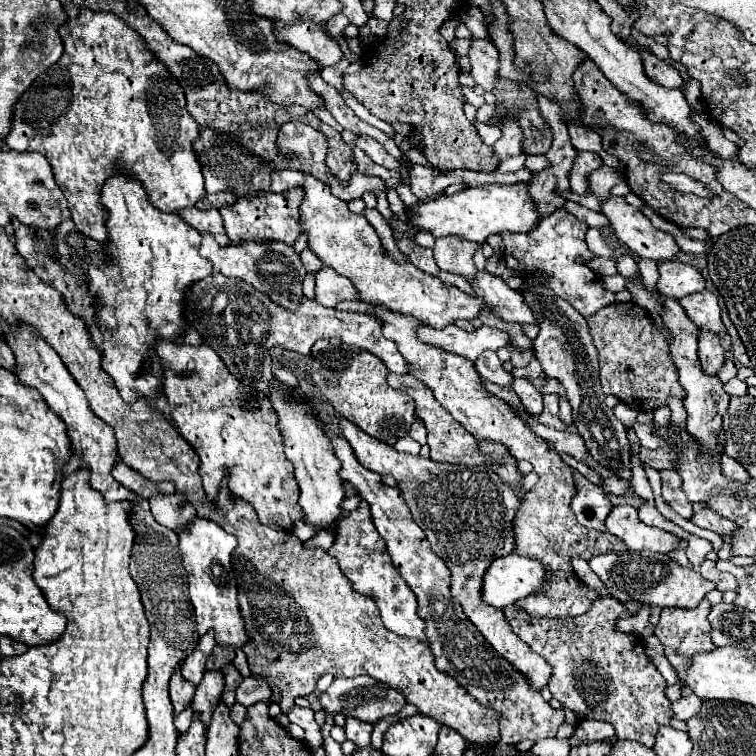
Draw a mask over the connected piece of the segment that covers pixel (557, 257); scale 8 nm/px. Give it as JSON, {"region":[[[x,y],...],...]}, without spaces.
{"region":[[[558,208],[550,216],[542,218],[542,222],[526,234],[514,234],[514,232],[502,234],[502,240],[506,244],[504,248],[506,266],[516,270],[518,274],[526,274],[532,268],[552,274],[548,288],[552,288],[556,296],[568,300],[584,318],[588,318],[600,308],[614,304],[614,294],[600,284],[598,276],[586,264],[574,262],[576,256],[582,256],[584,260],[594,258],[594,254],[588,250],[584,240],[586,232],[588,232],[588,226],[584,222],[578,222],[578,218],[570,214],[566,208]]]}

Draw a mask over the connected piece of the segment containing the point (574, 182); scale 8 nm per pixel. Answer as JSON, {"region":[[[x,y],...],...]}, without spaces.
{"region":[[[578,150],[576,160],[574,160],[574,166],[570,170],[570,186],[572,186],[572,192],[586,194],[588,192],[588,176],[600,164],[602,164],[602,160],[600,160],[600,156],[596,152]]]}

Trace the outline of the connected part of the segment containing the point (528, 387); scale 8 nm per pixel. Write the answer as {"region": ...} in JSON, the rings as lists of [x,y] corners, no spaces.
{"region":[[[514,378],[512,390],[520,396],[524,408],[526,408],[530,414],[534,414],[534,416],[542,414],[542,394],[540,394],[526,378]]]}

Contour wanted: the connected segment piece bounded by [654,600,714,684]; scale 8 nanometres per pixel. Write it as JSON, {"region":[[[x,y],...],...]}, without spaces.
{"region":[[[702,600],[696,608],[664,608],[660,612],[660,622],[654,628],[654,634],[660,638],[660,642],[664,644],[666,656],[672,664],[672,668],[678,674],[678,682],[684,684],[684,676],[686,676],[686,668],[690,666],[690,660],[698,654],[698,652],[710,652],[714,648],[712,640],[710,640],[710,622],[708,622],[708,614],[710,614],[710,602]]]}

